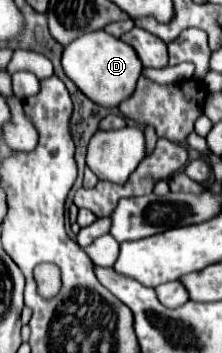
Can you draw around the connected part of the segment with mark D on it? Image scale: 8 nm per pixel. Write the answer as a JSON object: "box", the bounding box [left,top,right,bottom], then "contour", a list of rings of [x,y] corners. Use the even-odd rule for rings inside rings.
{"box":[62,30,142,108],"contour":[[[98,30],[98,32],[86,32],[80,38],[72,40],[68,46],[64,46],[62,68],[66,76],[92,102],[98,102],[98,106],[104,106],[104,108],[112,108],[112,106],[118,106],[124,98],[128,98],[134,92],[136,80],[140,78],[140,72],[142,72],[142,62],[138,62],[138,56],[126,42],[122,42],[120,38],[114,38],[104,30]]]}

